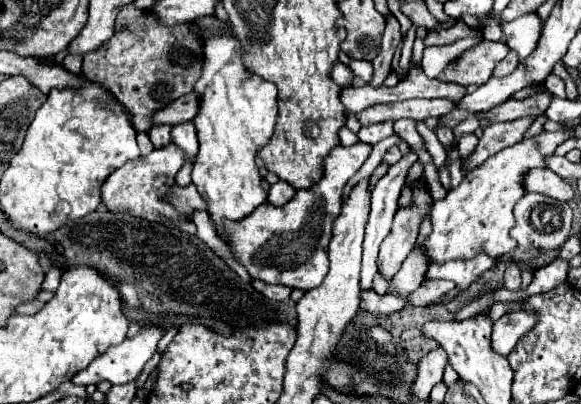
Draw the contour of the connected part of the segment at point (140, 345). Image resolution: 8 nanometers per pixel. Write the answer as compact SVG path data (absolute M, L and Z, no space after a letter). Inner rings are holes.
M146 324L140 326L140 332L132 338L126 338L122 344L110 346L102 356L98 356L96 360L90 362L90 368L78 372L78 376L74 376L74 384L80 386L88 386L88 384L98 384L102 380L108 380L110 384L128 384L132 380L136 380L136 376L140 374L140 370L144 368L144 364L152 358L152 354L156 352L156 346L160 342L160 338L164 336L164 328L154 326L154 324Z

